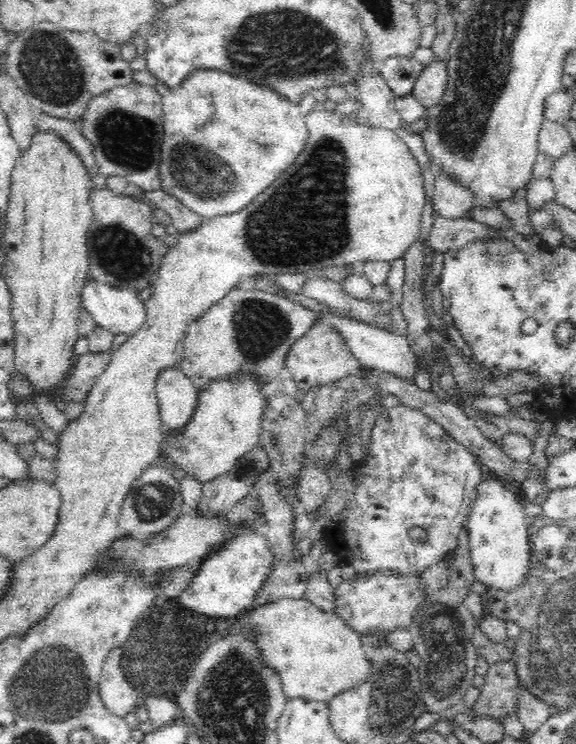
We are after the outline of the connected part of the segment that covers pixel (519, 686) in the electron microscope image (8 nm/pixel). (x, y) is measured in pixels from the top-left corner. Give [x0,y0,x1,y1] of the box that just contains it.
[471,660,524,722]

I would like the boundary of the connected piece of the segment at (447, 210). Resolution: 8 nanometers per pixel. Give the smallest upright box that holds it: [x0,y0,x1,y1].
[432,175,472,221]

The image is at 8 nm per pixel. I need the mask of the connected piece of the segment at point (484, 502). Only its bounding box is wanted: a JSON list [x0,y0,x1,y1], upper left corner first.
[469,474,533,591]

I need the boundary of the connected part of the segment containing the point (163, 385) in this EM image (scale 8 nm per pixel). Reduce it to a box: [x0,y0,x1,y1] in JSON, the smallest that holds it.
[157,364,200,434]

